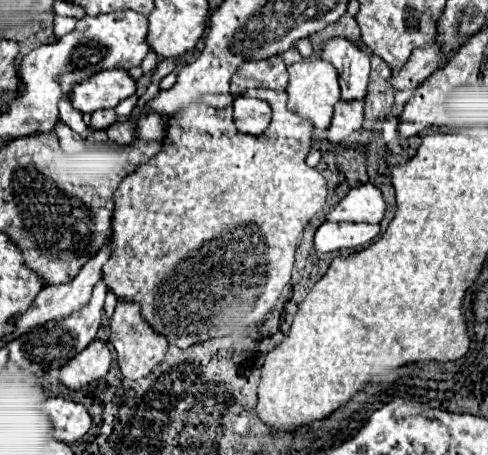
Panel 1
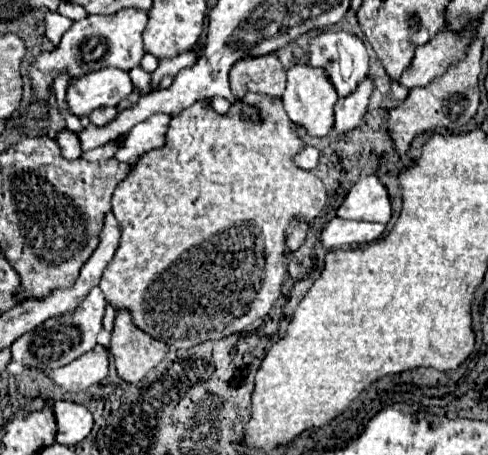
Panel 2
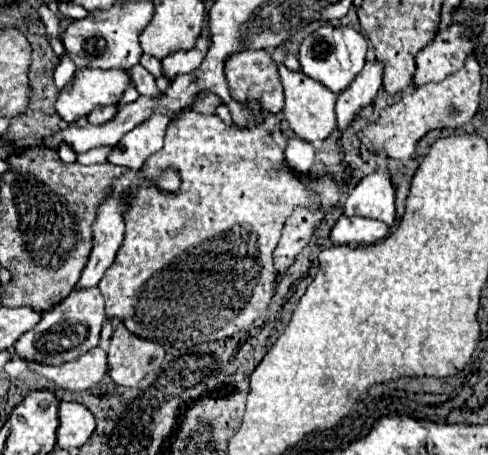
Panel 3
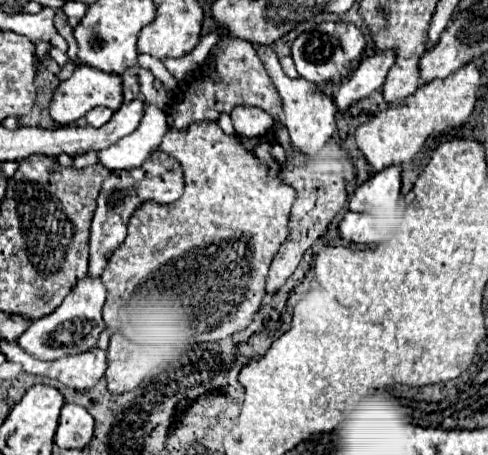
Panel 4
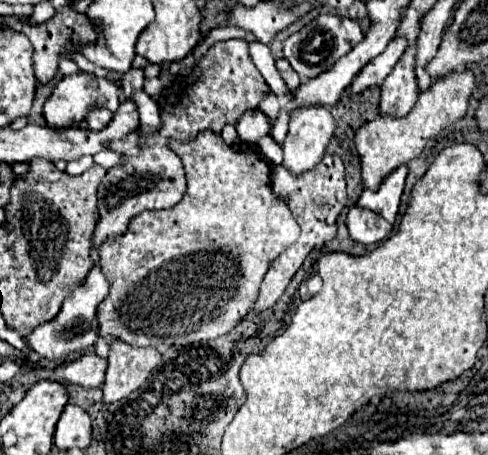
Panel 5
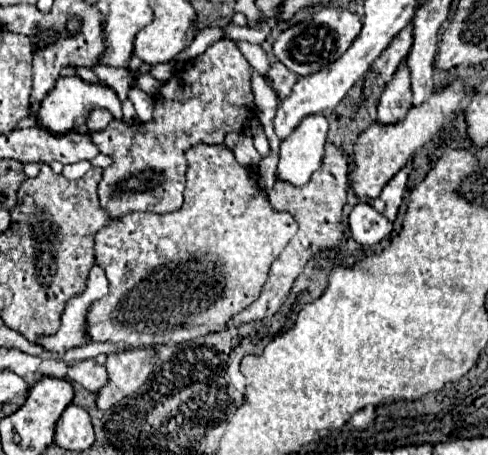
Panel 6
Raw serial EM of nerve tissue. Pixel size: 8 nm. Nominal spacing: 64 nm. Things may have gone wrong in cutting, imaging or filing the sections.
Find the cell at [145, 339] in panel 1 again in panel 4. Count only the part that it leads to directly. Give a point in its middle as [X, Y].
[128, 363]

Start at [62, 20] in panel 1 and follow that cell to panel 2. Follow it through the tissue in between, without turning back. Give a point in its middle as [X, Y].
[55, 25]

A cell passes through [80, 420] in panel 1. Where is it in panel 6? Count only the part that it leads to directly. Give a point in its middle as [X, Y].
[74, 432]

